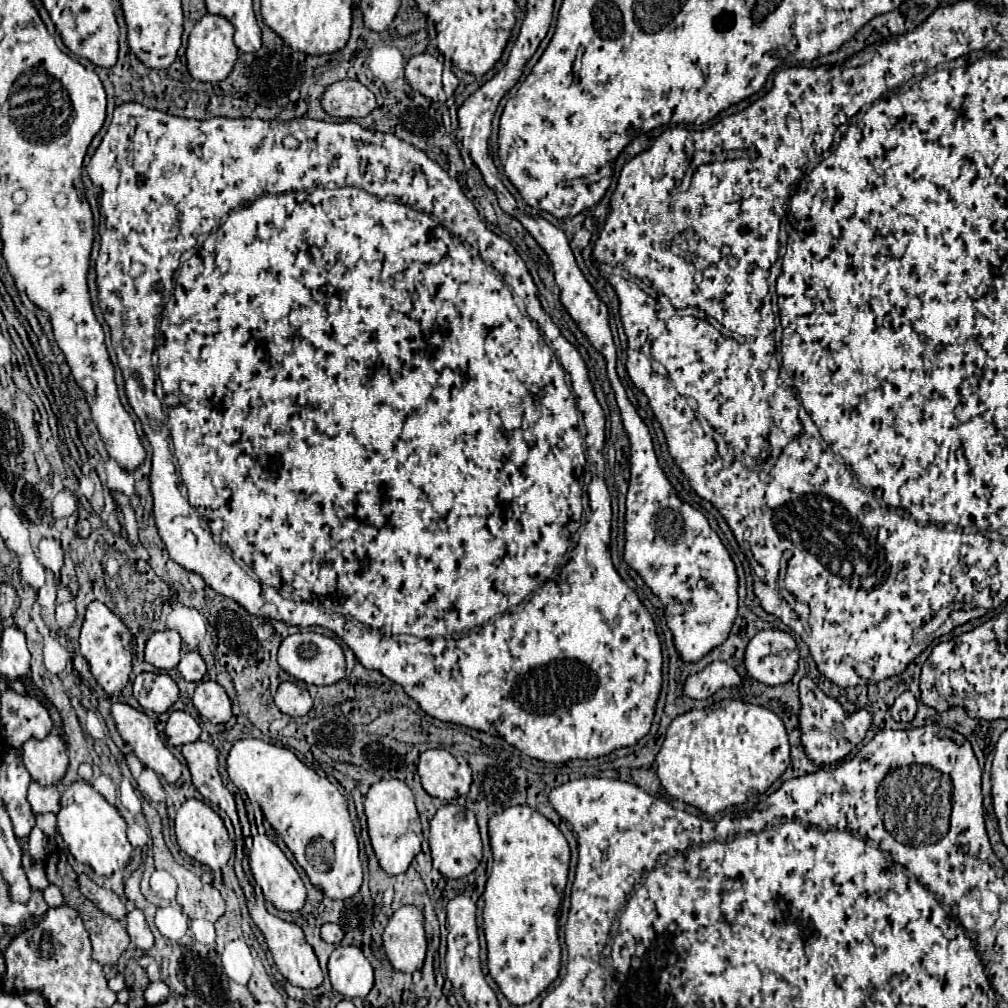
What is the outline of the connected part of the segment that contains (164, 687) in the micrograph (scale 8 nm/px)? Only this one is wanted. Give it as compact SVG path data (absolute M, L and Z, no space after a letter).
M142 672L134 678L134 698L144 710L168 712L178 700L178 686L168 674Z

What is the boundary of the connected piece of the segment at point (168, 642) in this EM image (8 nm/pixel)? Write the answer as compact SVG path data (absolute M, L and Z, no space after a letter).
M176 630L154 632L146 642L146 662L160 670L170 670L180 662L180 634Z

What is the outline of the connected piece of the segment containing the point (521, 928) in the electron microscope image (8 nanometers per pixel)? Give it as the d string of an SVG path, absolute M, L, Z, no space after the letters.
M512 806L502 814L492 816L488 822L488 834L494 864L484 890L482 926L488 942L488 972L500 986L502 994L516 1006L532 1002L544 992L560 972L560 940L558 940L558 908L568 880L570 848L560 832L546 816L530 806Z

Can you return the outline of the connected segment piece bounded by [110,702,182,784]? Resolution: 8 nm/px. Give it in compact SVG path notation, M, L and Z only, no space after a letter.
M122 702L112 704L110 714L112 714L112 720L116 722L116 730L120 732L120 736L124 738L124 742L132 748L132 752L136 754L136 758L138 758L146 768L152 768L156 774L160 774L168 784L174 784L174 782L180 778L180 774L182 774L182 766L180 766L178 758L176 758L176 756L164 746L164 742L160 740L154 720L152 720L150 716L146 716L142 710L136 710L136 708L132 708L130 704L122 704Z

